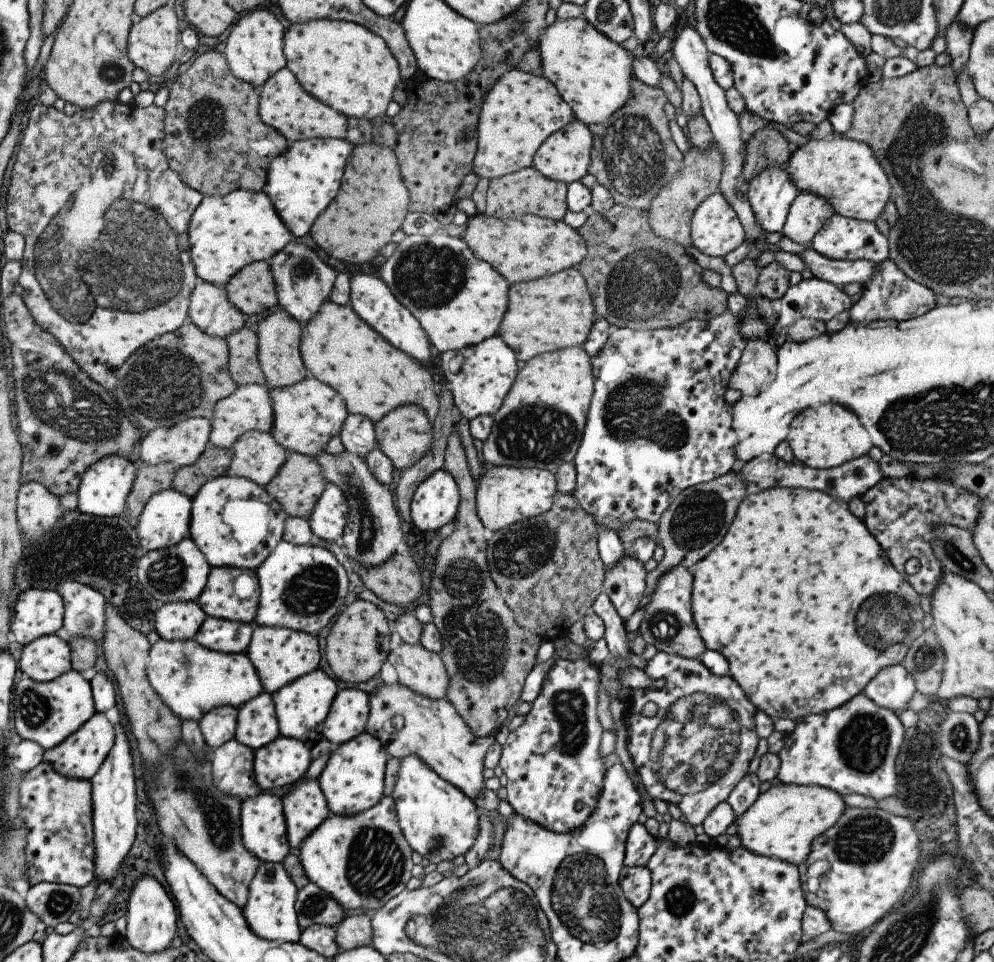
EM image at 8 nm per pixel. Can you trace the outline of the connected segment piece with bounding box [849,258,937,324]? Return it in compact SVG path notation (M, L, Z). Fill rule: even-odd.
M887 258L873 267L871 276L862 288L860 298L851 304L849 323L867 324L871 320L885 320L891 318L896 321L906 321L913 317L921 316L935 307L937 296L926 286L916 283L906 277L895 263Z

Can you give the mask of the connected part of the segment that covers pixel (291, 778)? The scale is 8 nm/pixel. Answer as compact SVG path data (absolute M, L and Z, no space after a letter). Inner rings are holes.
M281 735L253 752L253 778L262 791L297 783L312 761L309 746Z

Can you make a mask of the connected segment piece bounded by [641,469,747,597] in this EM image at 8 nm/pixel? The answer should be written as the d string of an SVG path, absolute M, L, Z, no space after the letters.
M733 469L717 478L705 481L683 489L671 504L661 513L656 522L658 528L659 544L664 549L664 555L656 567L646 572L642 597L650 595L657 584L657 579L673 567L689 568L707 556L721 542L727 527L731 524L739 502L747 495L744 482Z

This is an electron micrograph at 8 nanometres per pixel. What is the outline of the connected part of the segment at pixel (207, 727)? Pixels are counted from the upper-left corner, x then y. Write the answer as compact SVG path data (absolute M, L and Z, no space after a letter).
M220 706L201 715L197 721L207 747L214 749L234 738L236 707Z

